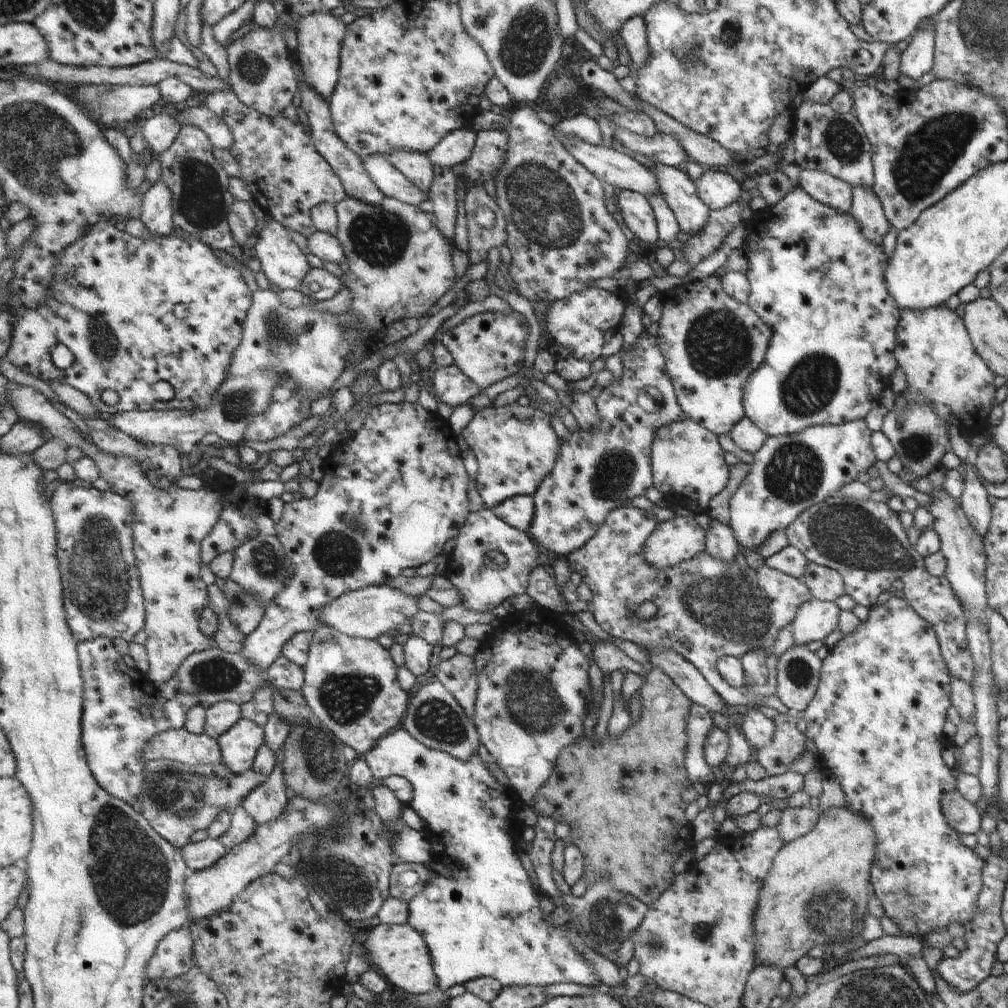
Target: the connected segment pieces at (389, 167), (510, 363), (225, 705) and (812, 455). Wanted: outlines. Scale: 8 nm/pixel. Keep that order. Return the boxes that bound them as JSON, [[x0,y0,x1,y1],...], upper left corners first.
[[363,156,431,206],[439,312,529,388],[207,702,243,740],[729,420,877,550]]

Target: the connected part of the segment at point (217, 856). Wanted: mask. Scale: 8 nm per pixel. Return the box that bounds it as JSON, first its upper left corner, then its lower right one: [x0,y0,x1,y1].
[183,838,227,872]

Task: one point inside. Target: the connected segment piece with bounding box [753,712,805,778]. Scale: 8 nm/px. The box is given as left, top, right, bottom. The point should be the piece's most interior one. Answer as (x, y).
(786, 745)

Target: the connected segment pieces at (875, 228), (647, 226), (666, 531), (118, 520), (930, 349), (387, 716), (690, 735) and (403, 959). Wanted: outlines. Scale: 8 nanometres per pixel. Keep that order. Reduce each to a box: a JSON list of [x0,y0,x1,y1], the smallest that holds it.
[[849,188,891,246],[613,190,659,244],[643,518,705,570],[51,482,147,644],[893,308,997,440],[301,626,411,758],[685,704,717,784],[365,924,441,996]]

